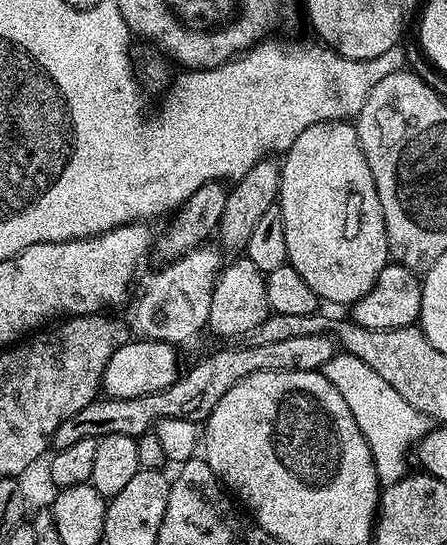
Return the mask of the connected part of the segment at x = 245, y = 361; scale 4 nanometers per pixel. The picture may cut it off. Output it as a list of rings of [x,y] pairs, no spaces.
[[[329,334],[297,336],[274,344],[251,342],[246,344],[247,346],[239,345],[243,344],[226,345],[229,347],[225,350],[215,351],[188,370],[186,367],[175,379],[174,384],[164,390],[149,392],[145,396],[136,398],[100,397],[62,423],[61,428],[53,432],[51,446],[55,450],[60,450],[78,444],[81,440],[90,438],[98,440],[110,434],[137,439],[148,433],[162,418],[176,418],[203,424],[213,412],[213,408],[217,408],[217,400],[221,400],[221,396],[225,396],[225,392],[229,392],[233,384],[245,380],[245,376],[253,376],[253,372],[322,371],[323,366],[329,364],[329,360],[337,352],[337,343]]]

